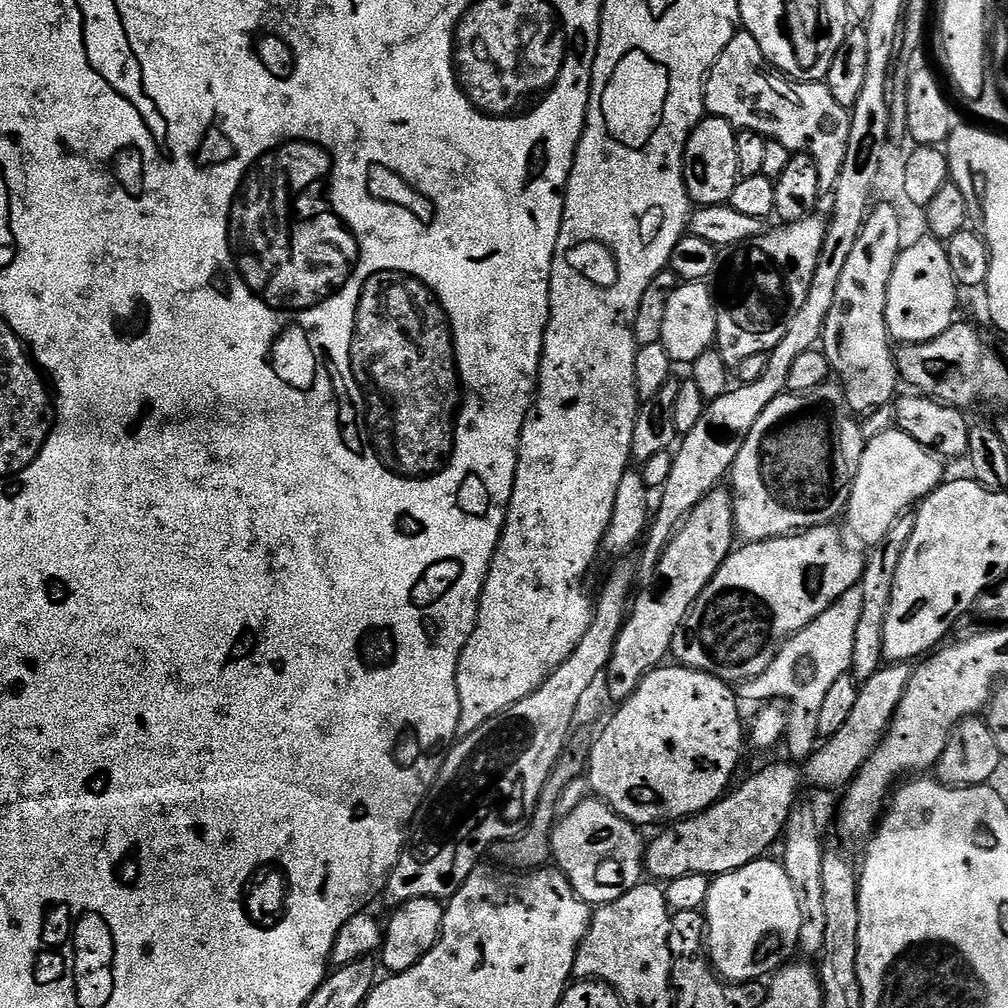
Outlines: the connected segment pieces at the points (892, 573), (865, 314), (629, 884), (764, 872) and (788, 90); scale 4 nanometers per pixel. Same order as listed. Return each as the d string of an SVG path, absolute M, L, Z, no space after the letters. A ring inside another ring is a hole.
M905 514L890 526L890 534L882 538L867 553L864 561L864 573L860 575L859 588L862 590L862 615L858 618L858 630L854 630L854 658L850 675L857 682L874 678L876 671L885 663L882 650L882 634L886 626L886 610L890 610L890 598L894 594L894 577L898 575L898 566L902 563L902 552L906 550L906 542L910 542L910 534L914 534L915 515Z
M877 203L868 213L868 220L858 234L858 242L854 242L854 250L842 270L842 278L838 282L838 290L834 290L834 306L830 306L830 318L824 323L822 351L829 365L840 371L839 383L844 396L853 413L872 412L875 408L884 408L893 403L897 395L898 373L894 344L886 326L886 290L890 286L890 274L896 265L896 259L902 251L900 244L900 216L892 204Z
M587 798L572 812L567 813L552 830L552 854L555 867L563 872L565 878L574 886L574 890L589 906L609 904L622 894L634 890L645 875L644 853L645 837L640 837L641 829L631 824L623 816L609 808L599 798Z
M761 858L750 862L746 866L742 866L733 872L727 872L721 876L715 877L708 885L708 897L702 909L704 921L708 924L706 933L706 947L708 950L708 959L711 960L713 968L716 970L717 976L725 981L733 984L750 984L753 982L763 981L765 978L771 977L773 973L784 967L793 959L792 956L798 952L800 948L800 931L802 930L802 914L798 911L798 897L794 894L794 885L790 883L790 874L786 874L783 863L779 859L768 860L769 858Z
M737 30L708 71L704 110L707 115L726 118L741 132L753 132L767 141L777 140L790 153L810 157L818 166L821 193L835 189L842 162L846 162L846 142L850 142L849 109L838 106L827 83L793 82L776 71L749 32Z

